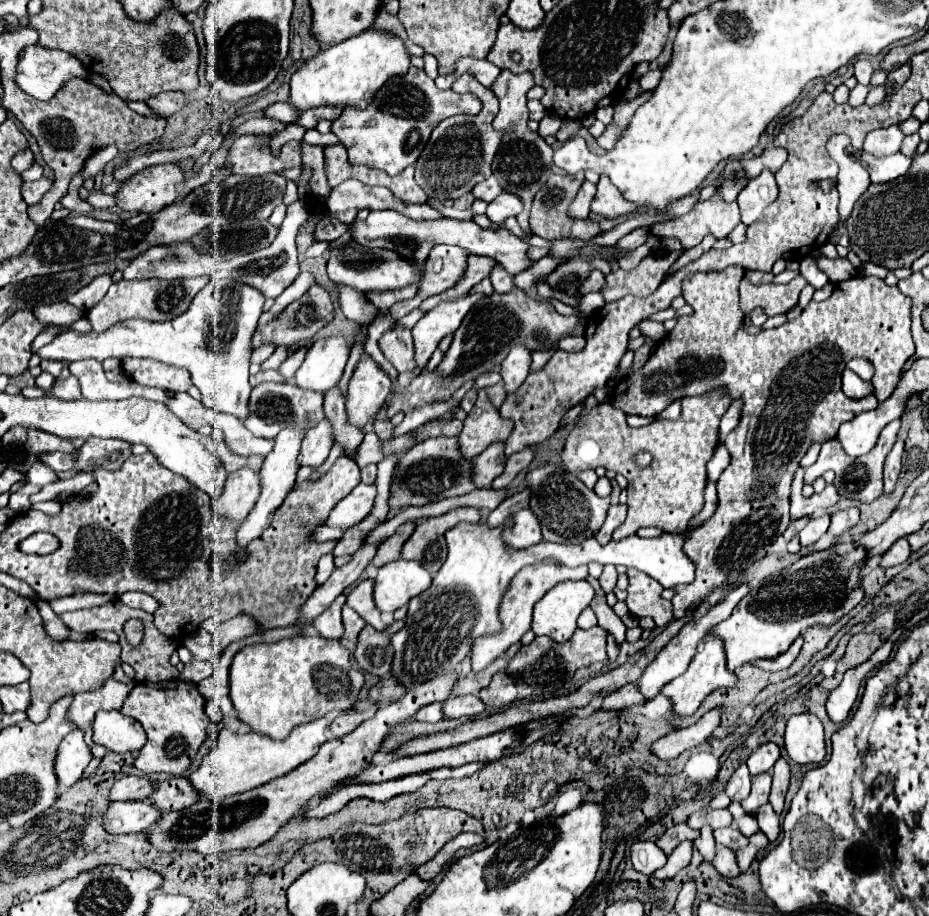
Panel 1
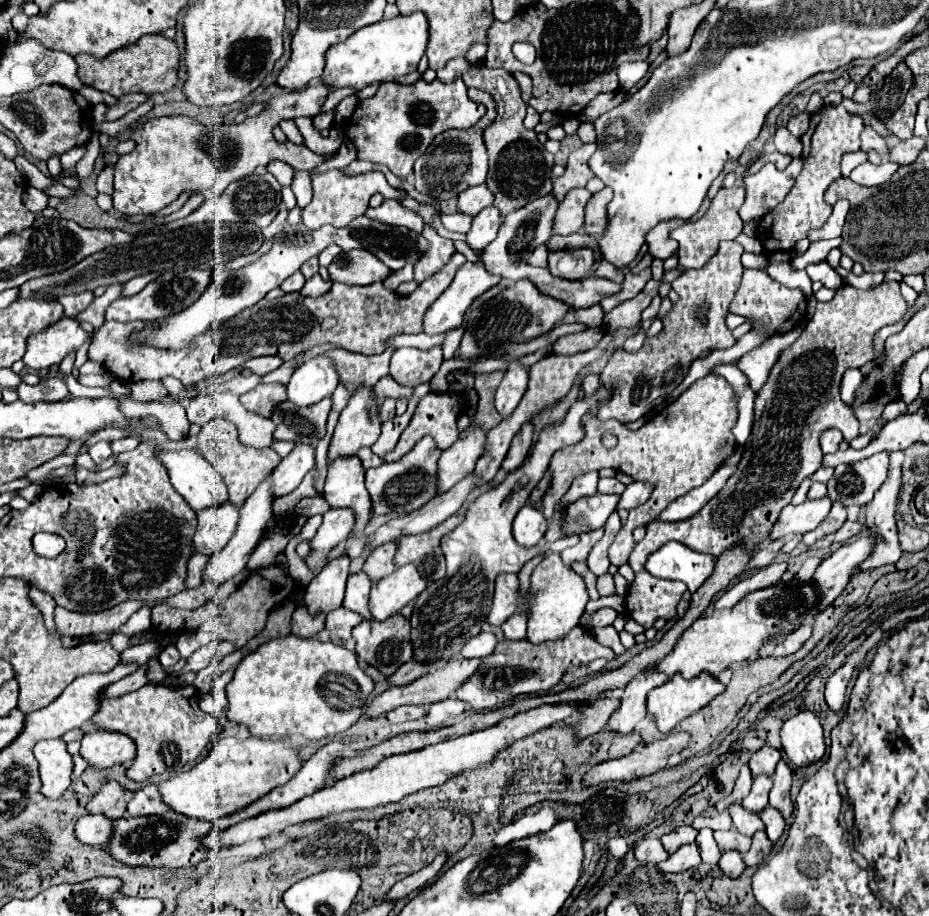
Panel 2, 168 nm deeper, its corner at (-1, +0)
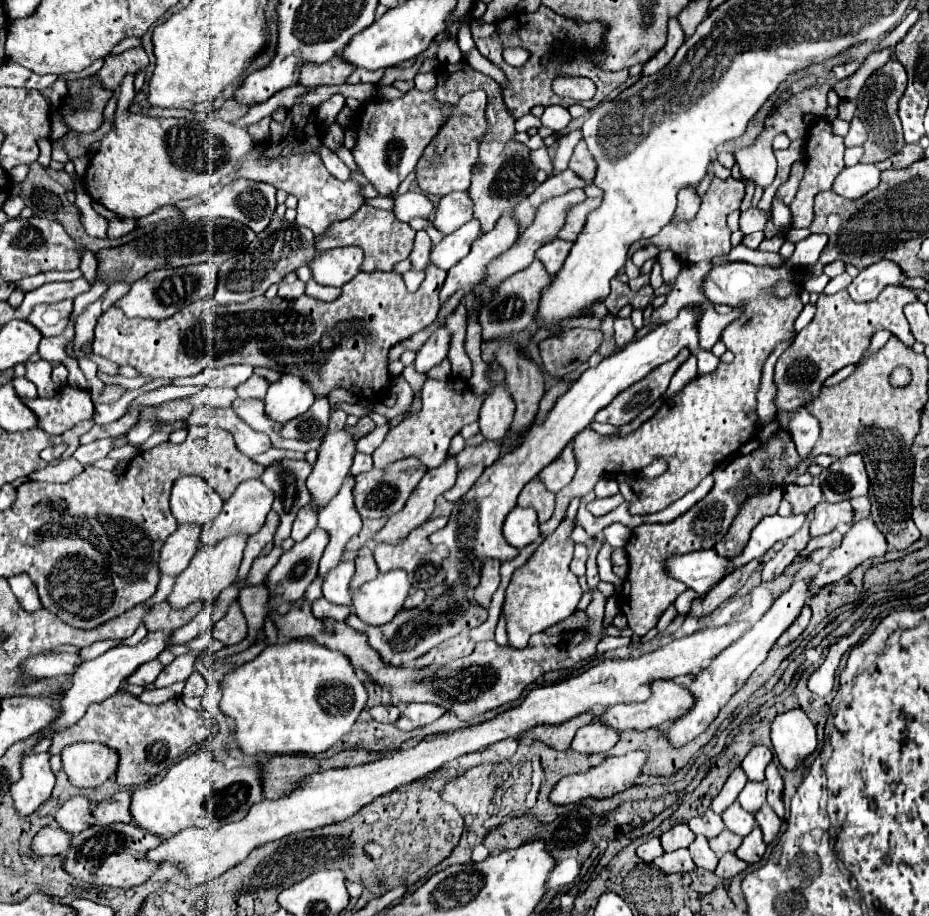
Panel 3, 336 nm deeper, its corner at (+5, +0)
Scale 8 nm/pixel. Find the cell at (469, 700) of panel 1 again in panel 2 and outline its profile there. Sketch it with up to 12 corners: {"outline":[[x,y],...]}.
{"outline":[[447,698],[429,706],[425,722],[441,728],[469,706]]}

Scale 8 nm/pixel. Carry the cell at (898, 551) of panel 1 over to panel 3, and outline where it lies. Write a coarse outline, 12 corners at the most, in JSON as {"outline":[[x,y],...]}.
{"outline":[[869,518],[845,534],[815,574],[811,588],[845,578],[887,540]]}

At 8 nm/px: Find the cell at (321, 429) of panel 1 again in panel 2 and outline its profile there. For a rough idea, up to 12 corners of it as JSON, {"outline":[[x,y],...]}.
{"outline":[[297,444],[271,476],[273,498],[293,492],[315,466],[315,450]]}

